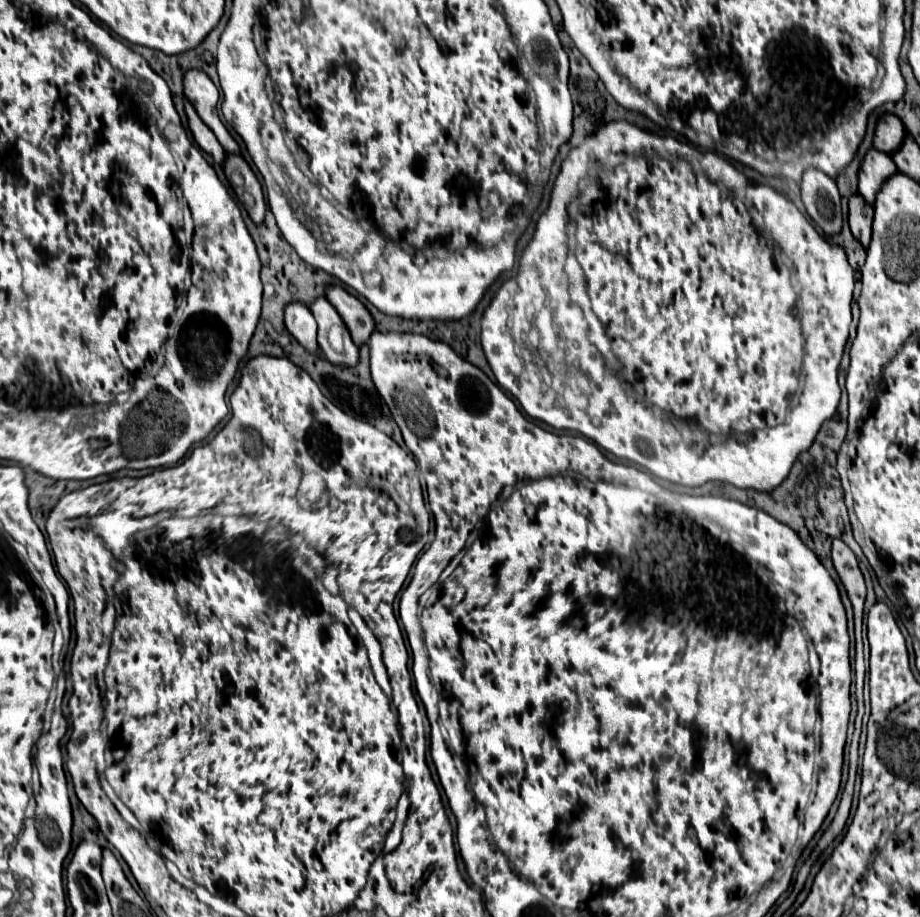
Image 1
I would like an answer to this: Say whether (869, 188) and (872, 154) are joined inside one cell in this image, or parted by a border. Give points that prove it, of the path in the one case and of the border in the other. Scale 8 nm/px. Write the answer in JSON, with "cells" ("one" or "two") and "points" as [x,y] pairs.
{"cells":"one","points":[[869,156]]}

